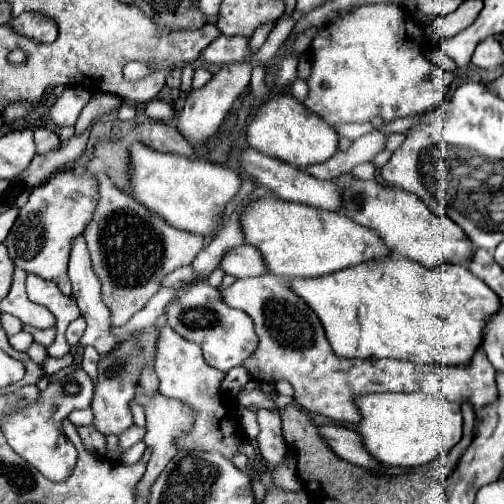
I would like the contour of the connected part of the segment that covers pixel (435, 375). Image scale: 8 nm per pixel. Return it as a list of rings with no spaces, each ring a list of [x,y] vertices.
[[[476,351],[476,355],[472,357],[470,367],[440,367],[440,365],[422,367],[420,391],[432,393],[432,395],[444,395],[450,401],[470,401],[474,413],[478,413],[482,407],[490,405],[498,397],[496,371],[492,369],[492,363],[488,361],[486,353]]]

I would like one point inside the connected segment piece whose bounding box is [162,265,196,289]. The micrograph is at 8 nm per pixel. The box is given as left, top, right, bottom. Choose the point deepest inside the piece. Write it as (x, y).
(184, 275)

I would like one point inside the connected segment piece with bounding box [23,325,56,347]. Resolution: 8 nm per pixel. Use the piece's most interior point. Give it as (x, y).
(44, 337)

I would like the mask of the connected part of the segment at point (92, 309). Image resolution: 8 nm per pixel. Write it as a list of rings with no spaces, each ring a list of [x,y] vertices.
[[[76,237],[74,243],[72,243],[72,255],[70,255],[70,265],[68,265],[68,275],[70,275],[70,281],[72,281],[72,297],[76,299],[80,311],[82,311],[82,317],[86,319],[88,327],[86,327],[86,333],[82,335],[80,339],[80,345],[86,347],[86,345],[94,345],[98,349],[100,355],[108,355],[112,349],[116,349],[116,345],[120,345],[122,337],[114,335],[112,333],[112,323],[110,323],[110,309],[104,305],[102,301],[102,295],[100,295],[100,281],[96,277],[96,273],[92,271],[92,265],[90,265],[90,253],[88,253],[88,247],[84,243],[84,237]]]

